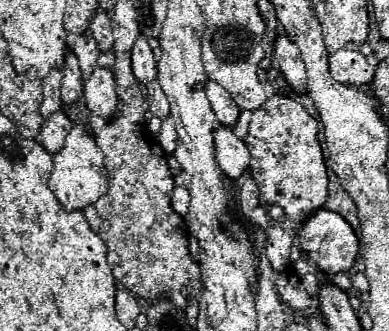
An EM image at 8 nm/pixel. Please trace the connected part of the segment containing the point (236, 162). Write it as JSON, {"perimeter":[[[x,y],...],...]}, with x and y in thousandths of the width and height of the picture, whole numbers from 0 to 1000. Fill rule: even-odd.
{"perimeter":[[[596,387],[550,393],[550,471],[591,550],[617,538],[638,514],[643,465],[627,429],[612,423],[612,411],[596,399]]]}

